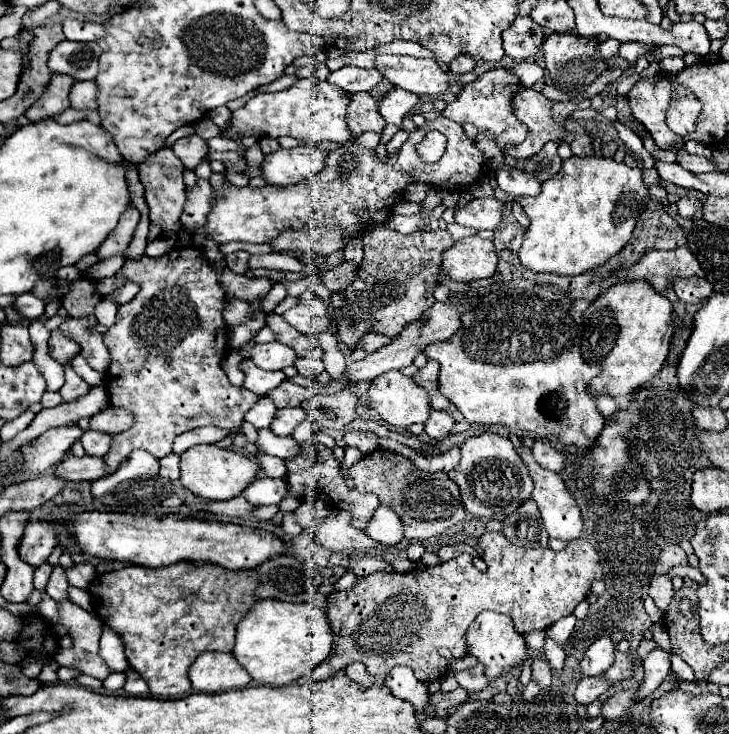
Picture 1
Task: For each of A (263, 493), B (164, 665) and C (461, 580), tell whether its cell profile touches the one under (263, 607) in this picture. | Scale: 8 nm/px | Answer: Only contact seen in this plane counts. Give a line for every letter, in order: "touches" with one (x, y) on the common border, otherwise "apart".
A: apart
B: touches (238, 623)
C: touches (329, 624)

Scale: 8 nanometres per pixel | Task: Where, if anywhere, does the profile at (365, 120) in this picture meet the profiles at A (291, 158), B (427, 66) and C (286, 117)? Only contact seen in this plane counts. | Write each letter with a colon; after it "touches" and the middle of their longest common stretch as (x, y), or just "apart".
A: apart
B: apart
C: touches (345, 118)

